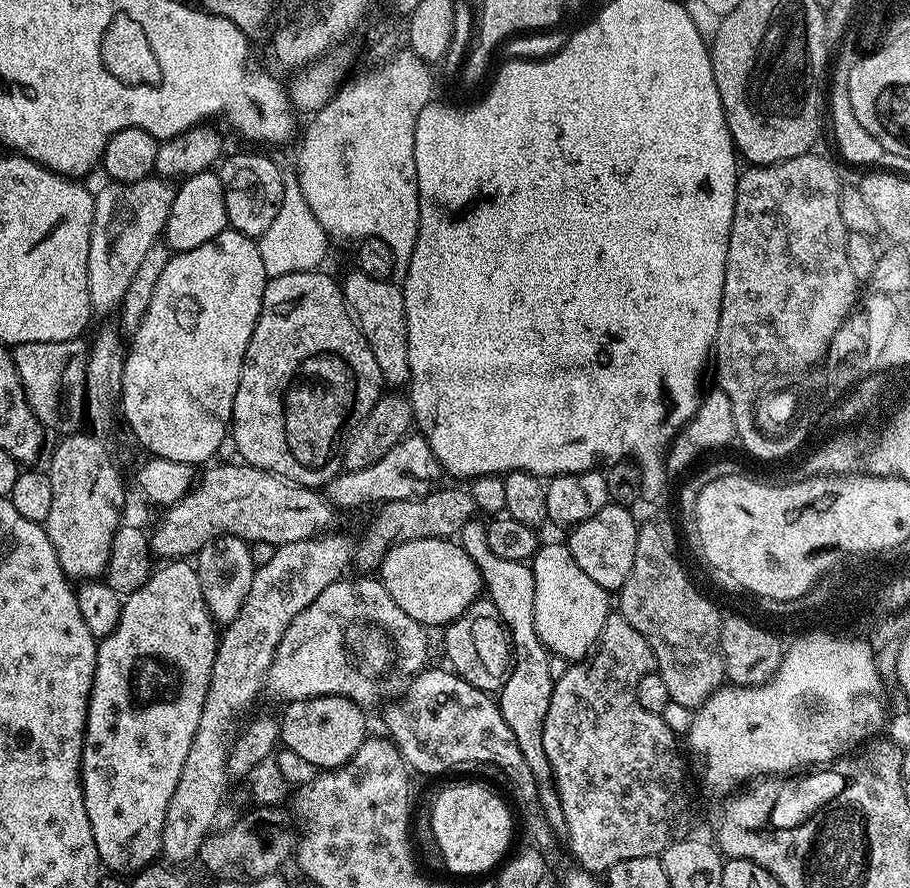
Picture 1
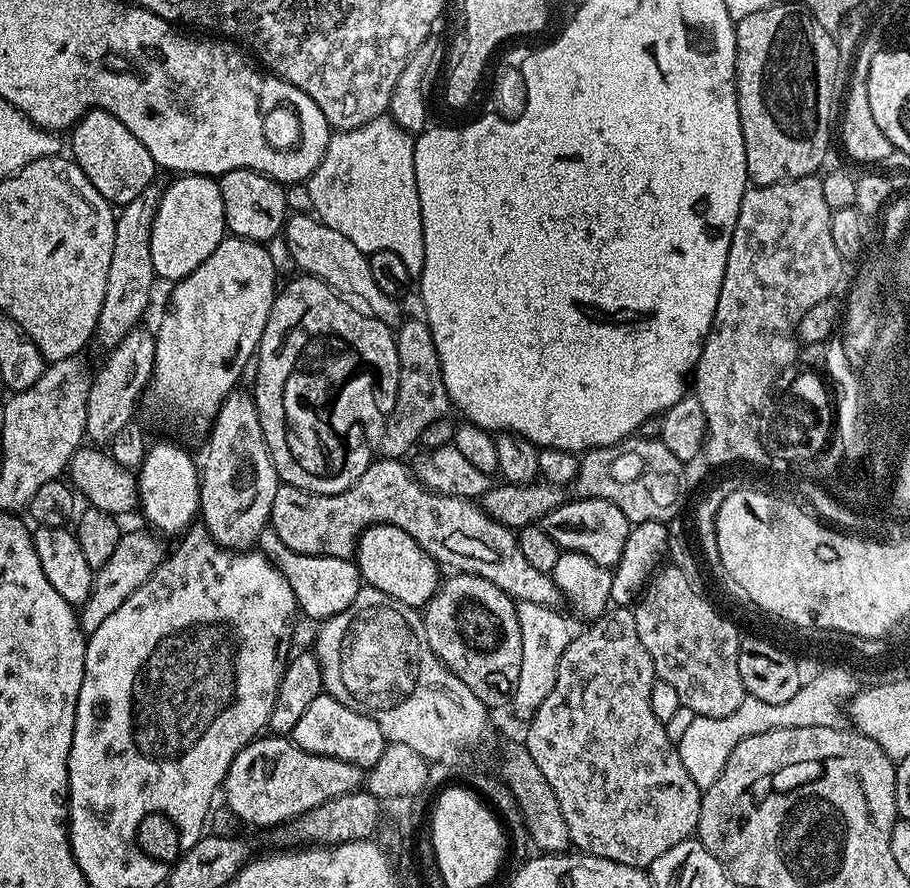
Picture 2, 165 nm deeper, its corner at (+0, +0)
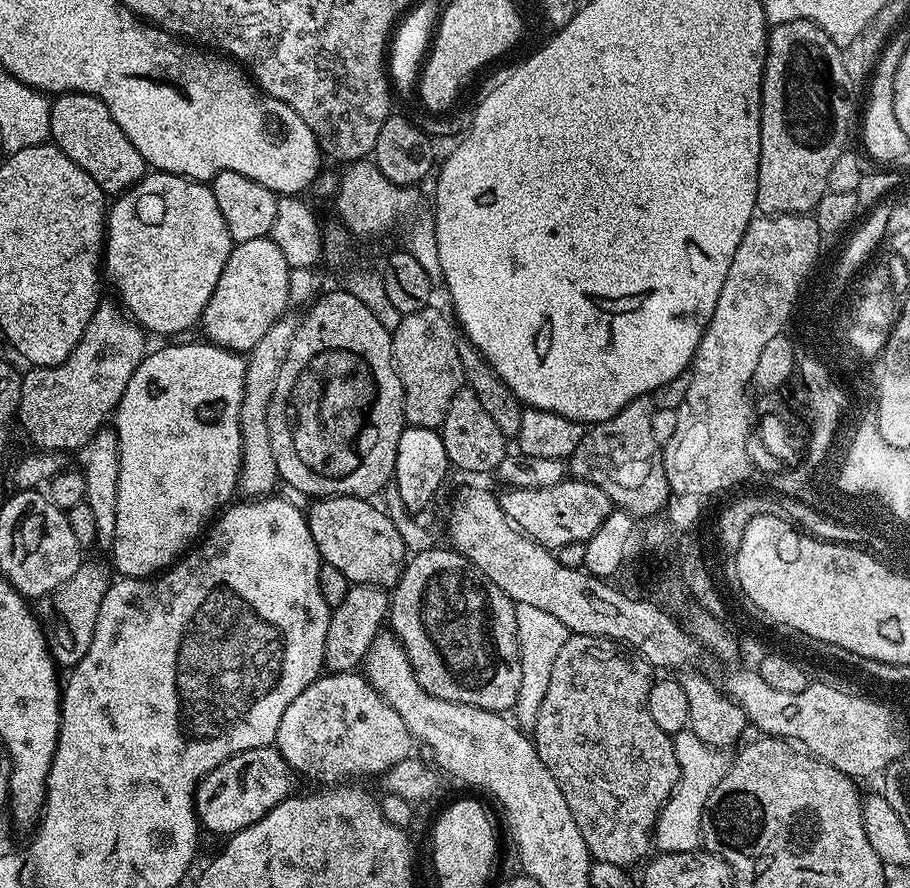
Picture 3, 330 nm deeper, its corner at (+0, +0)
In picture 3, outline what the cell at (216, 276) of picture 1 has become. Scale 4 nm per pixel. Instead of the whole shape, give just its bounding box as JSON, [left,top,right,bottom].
[202,236,289,354]

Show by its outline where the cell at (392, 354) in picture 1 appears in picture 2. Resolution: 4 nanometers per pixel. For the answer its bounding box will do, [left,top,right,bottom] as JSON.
[282,212,402,325]

